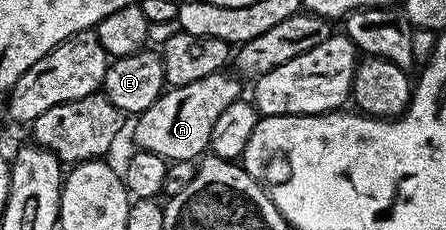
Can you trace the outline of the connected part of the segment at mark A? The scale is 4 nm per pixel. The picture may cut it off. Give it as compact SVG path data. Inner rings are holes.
M218 72L195 80L195 84L183 84L166 89L160 98L142 114L136 115L133 126L133 142L137 150L160 154L169 162L193 162L209 150L211 128L215 120L223 116L227 104L242 97L242 83L232 73Z

